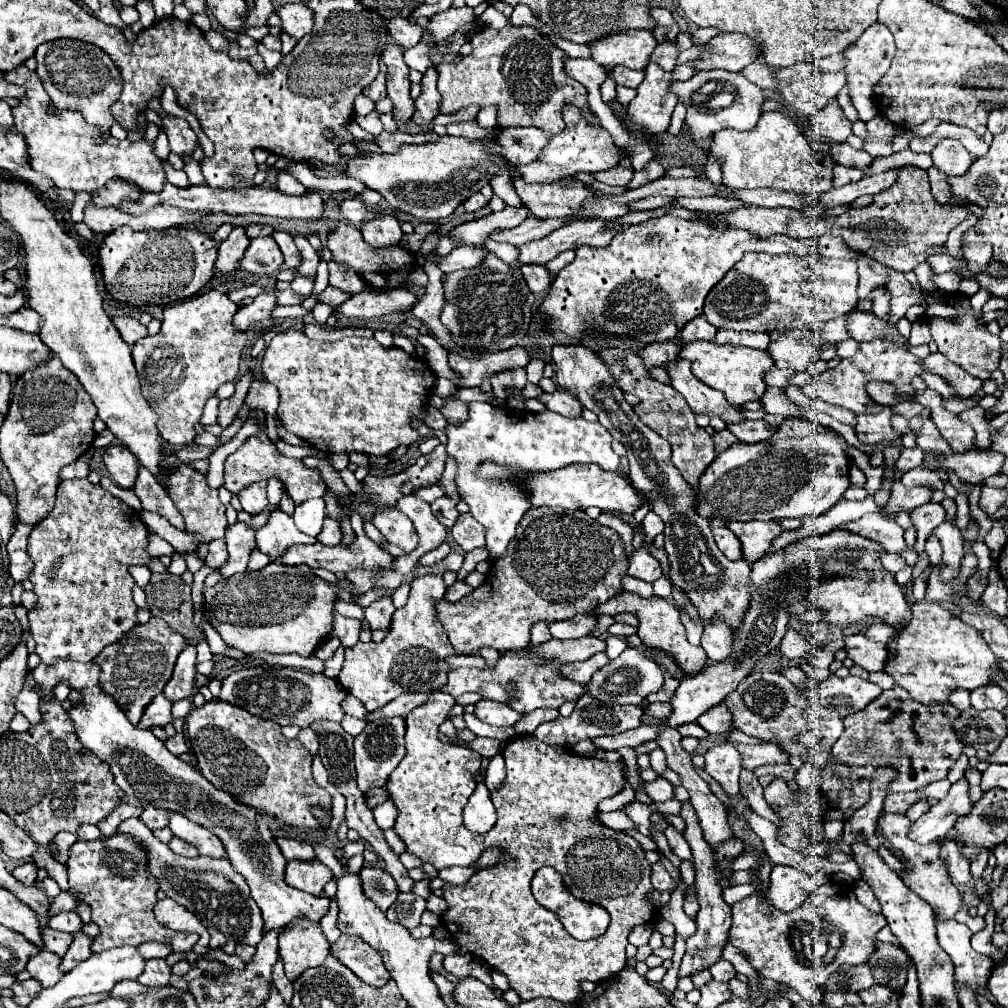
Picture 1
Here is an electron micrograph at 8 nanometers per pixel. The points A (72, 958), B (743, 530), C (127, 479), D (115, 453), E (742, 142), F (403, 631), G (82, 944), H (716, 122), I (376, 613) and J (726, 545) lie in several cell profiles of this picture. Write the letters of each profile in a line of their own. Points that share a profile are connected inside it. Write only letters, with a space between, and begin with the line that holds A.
A G
B
C D
E
F
H
I
J

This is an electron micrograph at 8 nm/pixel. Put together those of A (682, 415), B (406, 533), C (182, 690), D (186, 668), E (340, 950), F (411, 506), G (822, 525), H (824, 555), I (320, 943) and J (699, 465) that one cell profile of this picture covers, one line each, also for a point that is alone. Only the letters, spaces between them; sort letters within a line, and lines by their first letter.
A J
B
C D
E
F
G
H
I

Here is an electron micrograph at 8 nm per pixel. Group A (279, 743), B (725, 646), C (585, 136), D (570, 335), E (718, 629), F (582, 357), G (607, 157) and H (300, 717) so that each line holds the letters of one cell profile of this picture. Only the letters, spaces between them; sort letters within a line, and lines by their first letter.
A
B E
C G
D
F
H

